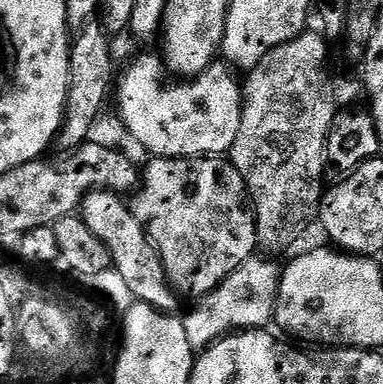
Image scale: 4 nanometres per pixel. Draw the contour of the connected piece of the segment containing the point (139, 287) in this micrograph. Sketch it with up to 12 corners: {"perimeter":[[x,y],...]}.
{"perimeter":[[92,190],[79,216],[103,240],[136,301],[176,311],[145,227],[116,190]]}

